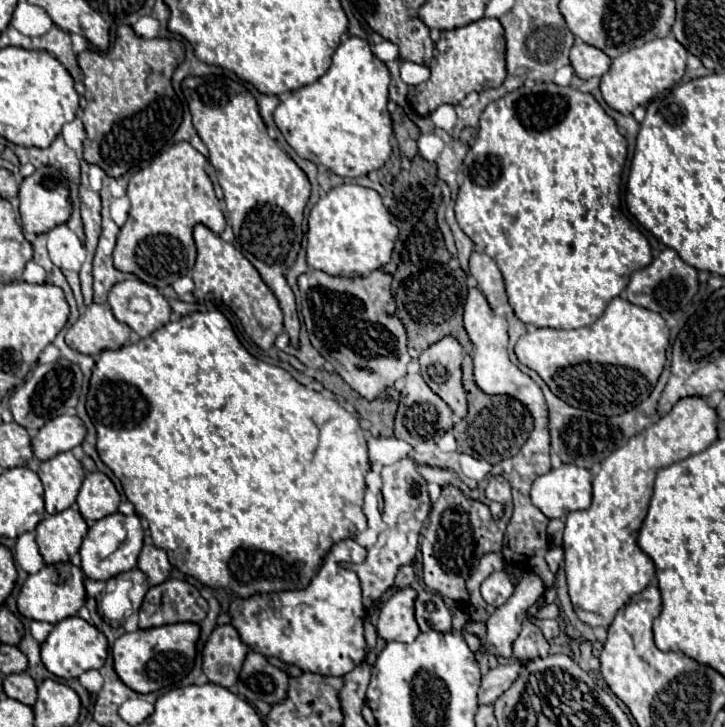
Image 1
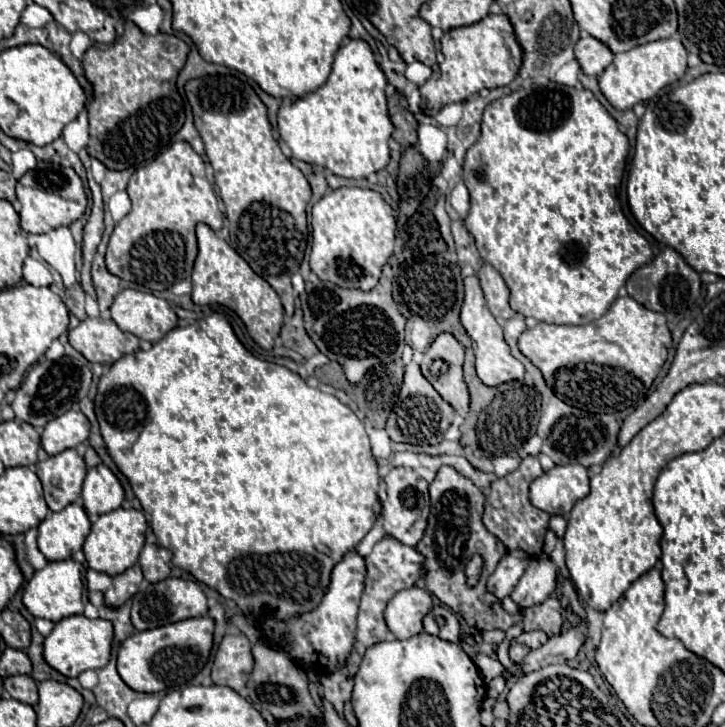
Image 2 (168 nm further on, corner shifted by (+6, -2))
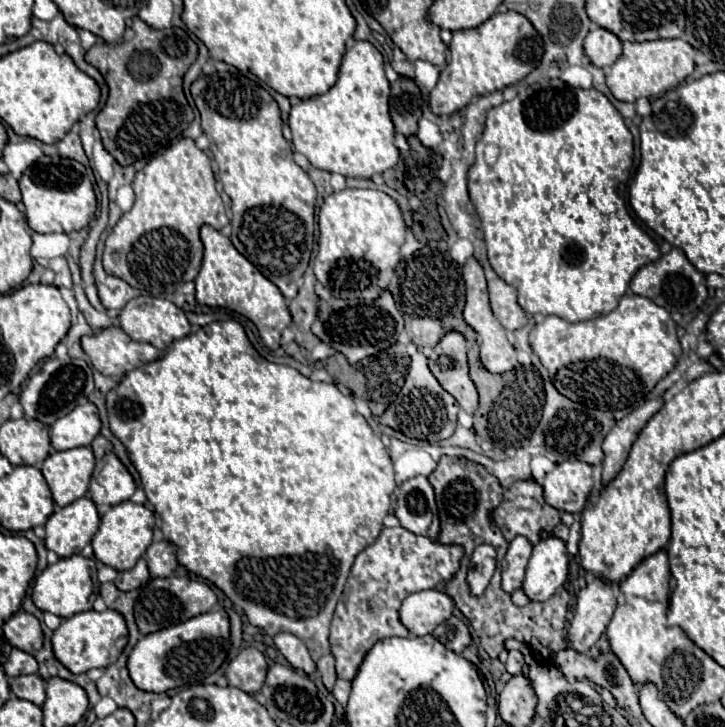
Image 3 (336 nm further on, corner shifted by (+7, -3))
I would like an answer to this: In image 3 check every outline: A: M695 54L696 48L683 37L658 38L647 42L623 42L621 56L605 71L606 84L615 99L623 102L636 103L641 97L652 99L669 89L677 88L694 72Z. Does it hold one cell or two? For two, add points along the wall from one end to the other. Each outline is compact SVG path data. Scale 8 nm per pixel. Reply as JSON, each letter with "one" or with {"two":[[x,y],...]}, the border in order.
{"A":"one"}

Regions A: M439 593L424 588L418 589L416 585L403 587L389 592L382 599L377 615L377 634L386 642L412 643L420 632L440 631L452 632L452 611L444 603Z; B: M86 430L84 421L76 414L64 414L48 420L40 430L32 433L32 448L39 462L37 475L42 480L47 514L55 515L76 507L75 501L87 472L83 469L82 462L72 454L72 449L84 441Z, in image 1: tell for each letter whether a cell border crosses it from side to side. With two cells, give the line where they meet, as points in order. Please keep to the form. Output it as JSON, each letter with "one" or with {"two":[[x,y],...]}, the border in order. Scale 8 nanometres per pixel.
{"A":{"two":[[419,589],[414,601],[414,616],[421,631]]},"B":{"two":[[71,450],[65,450],[39,462]]}}

